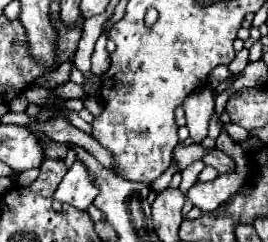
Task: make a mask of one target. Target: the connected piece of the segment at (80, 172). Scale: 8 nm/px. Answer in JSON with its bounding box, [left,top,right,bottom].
[52,163,98,211]

